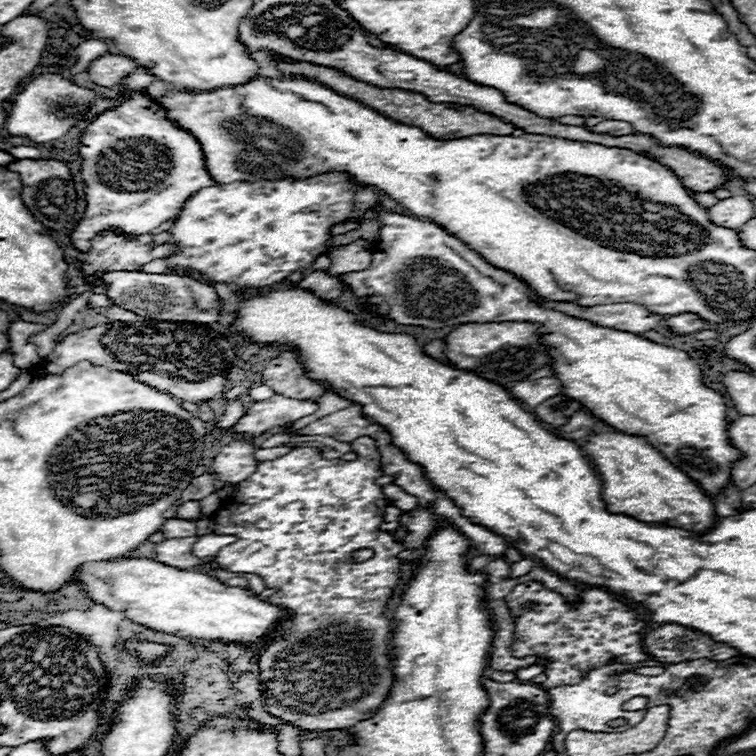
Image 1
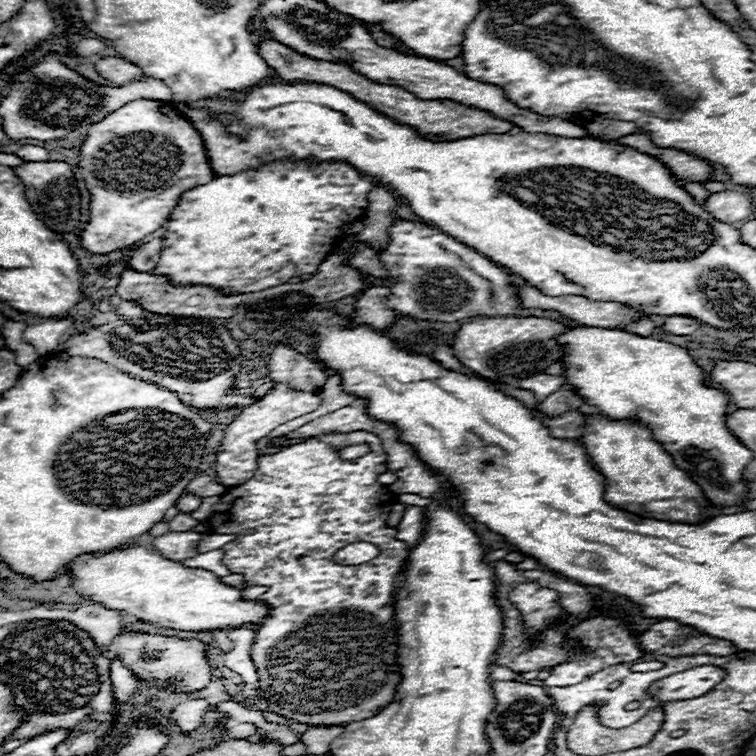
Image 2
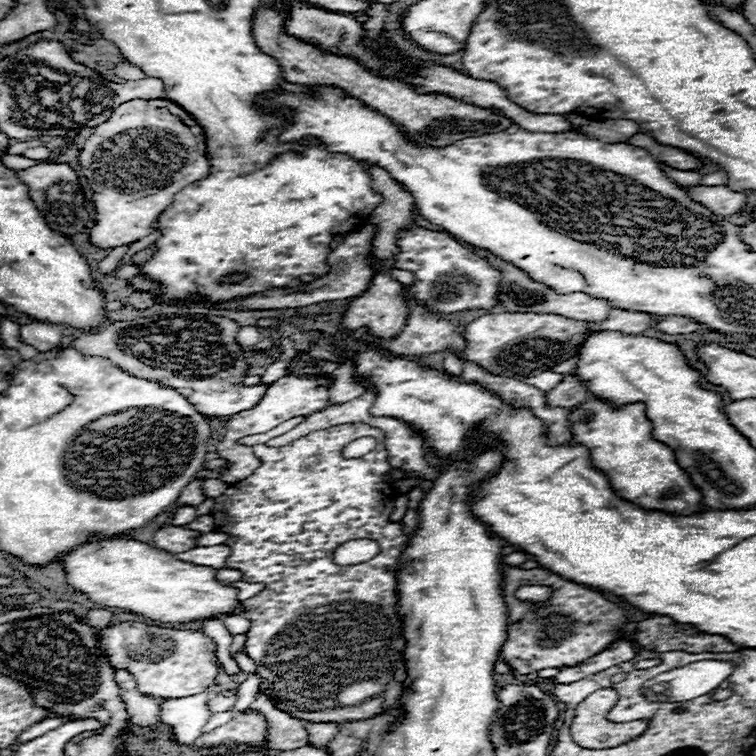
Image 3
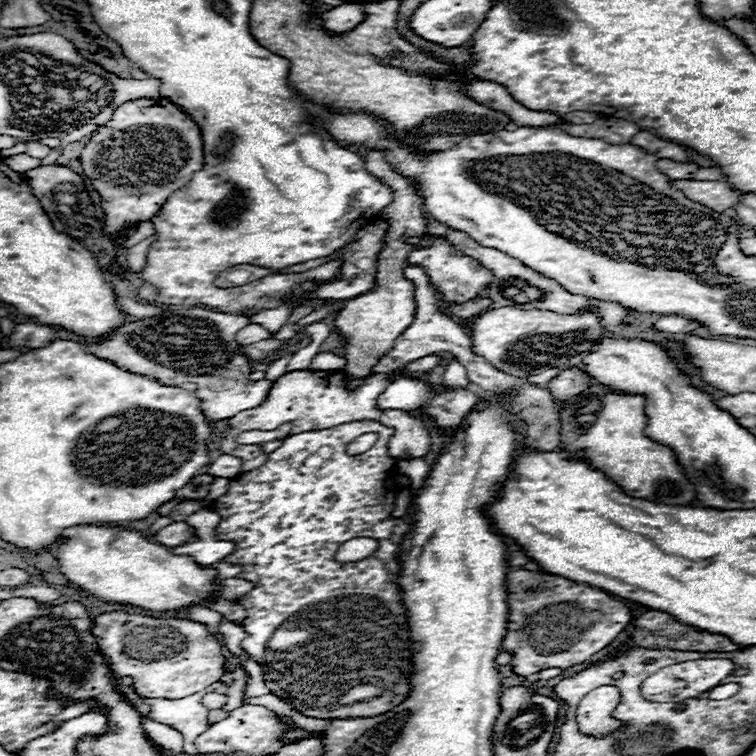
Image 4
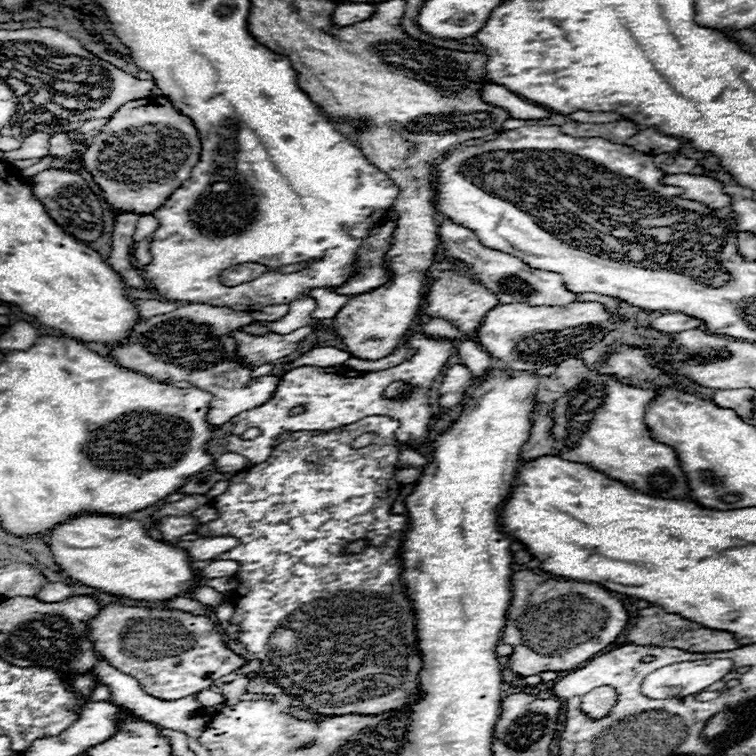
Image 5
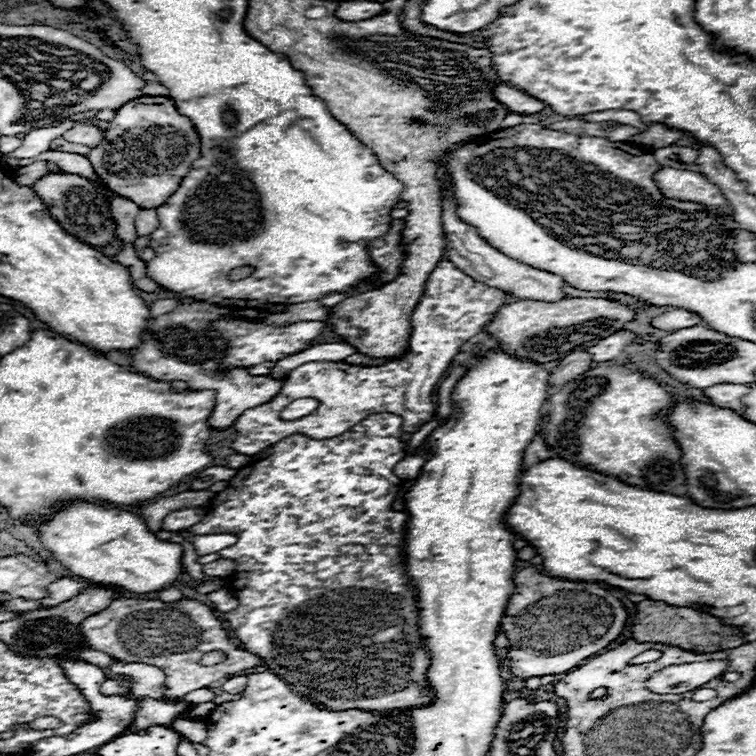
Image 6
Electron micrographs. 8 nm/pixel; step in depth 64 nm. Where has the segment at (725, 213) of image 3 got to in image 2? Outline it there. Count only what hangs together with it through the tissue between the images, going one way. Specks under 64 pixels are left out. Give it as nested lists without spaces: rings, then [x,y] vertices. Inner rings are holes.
[[[722,192],[722,194],[712,194],[704,204],[704,210],[708,210],[716,220],[734,224],[740,220],[748,220],[754,212],[754,206],[746,194],[740,192]]]

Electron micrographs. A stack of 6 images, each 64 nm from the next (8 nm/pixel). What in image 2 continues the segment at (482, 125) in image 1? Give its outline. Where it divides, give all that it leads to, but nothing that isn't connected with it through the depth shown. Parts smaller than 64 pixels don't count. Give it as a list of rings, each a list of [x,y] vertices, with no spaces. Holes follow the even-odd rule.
[[[262,40],[260,42],[260,56],[268,62],[270,68],[274,68],[278,72],[280,78],[292,82],[292,80],[300,80],[300,82],[318,82],[318,84],[328,84],[334,86],[346,94],[350,94],[352,98],[368,104],[370,108],[374,108],[376,112],[392,118],[398,124],[408,124],[412,128],[416,128],[420,132],[420,136],[434,140],[434,142],[448,142],[448,140],[460,140],[464,136],[480,136],[480,134],[506,134],[514,128],[512,122],[506,122],[502,118],[496,118],[490,112],[472,108],[472,106],[464,106],[452,100],[420,100],[418,96],[414,96],[412,92],[398,88],[398,86],[384,86],[384,84],[376,84],[370,82],[368,78],[356,74],[350,66],[346,64],[334,64],[334,62],[320,62],[302,54],[296,54],[294,50],[272,42],[272,40]]]

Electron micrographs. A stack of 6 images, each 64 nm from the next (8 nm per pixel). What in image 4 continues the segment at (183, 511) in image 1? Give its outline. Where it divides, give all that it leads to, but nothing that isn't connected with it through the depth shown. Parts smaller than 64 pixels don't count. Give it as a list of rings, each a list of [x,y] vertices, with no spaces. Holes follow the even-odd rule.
[[[200,474],[196,478],[192,478],[182,490],[178,490],[176,498],[182,502],[182,500],[204,500],[206,494],[208,494],[208,488],[210,488],[210,482],[214,480],[214,476],[210,474]]]

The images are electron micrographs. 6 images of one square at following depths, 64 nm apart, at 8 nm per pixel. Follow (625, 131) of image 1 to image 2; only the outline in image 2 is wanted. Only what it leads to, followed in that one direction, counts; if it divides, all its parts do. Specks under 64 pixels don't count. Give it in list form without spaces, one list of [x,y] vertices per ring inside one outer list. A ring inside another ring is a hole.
[[[620,120],[590,122],[590,124],[586,124],[586,128],[588,128],[594,136],[598,136],[598,138],[602,138],[602,140],[616,140],[616,138],[620,138],[620,136],[627,136],[638,132],[636,124],[632,124],[632,122],[620,122]]]

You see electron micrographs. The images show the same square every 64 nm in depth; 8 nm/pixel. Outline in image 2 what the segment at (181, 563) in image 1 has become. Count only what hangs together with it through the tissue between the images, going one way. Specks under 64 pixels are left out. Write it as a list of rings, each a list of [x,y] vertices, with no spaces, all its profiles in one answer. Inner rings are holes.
[[[168,532],[160,538],[154,538],[152,546],[156,552],[172,562],[184,562],[186,558],[196,556],[196,544],[202,538],[198,532]]]

